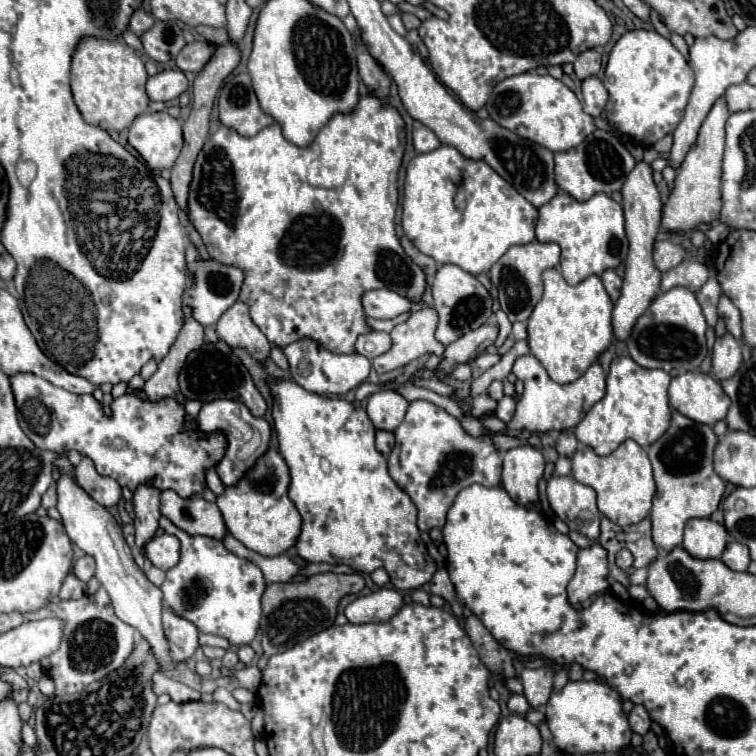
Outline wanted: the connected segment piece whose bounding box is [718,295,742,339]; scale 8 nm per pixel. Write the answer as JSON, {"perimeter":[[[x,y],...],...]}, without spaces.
{"perimeter":[[[726,295],[720,297],[718,315],[726,321],[728,333],[732,333],[736,339],[742,339],[742,331],[740,331],[740,311],[738,311],[738,307]]]}

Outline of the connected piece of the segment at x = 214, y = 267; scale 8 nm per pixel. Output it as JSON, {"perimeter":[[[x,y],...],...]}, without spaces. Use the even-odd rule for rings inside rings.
{"perimeter":[[[190,243],[186,247],[186,269],[188,269],[188,287],[184,289],[184,305],[190,307],[192,317],[202,327],[212,327],[220,315],[230,309],[240,295],[242,283],[244,283],[244,271],[232,265],[222,265],[214,259],[202,259],[200,251]]]}

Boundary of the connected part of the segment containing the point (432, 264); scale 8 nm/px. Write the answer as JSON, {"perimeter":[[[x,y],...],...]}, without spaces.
{"perimeter":[[[402,237],[400,239],[400,245],[404,247],[404,251],[406,251],[406,255],[426,273],[426,277],[428,279],[432,279],[434,277],[434,273],[436,273],[436,269],[438,269],[438,263],[432,259],[432,257],[428,257],[428,255],[424,255],[424,253],[420,253],[406,237]]]}

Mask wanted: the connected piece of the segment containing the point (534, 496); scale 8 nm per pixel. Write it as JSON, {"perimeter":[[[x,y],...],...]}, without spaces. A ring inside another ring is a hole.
{"perimeter":[[[520,445],[508,449],[504,455],[502,483],[508,495],[520,505],[534,503],[540,509],[538,501],[538,481],[544,475],[544,457],[542,451],[532,445]]]}

